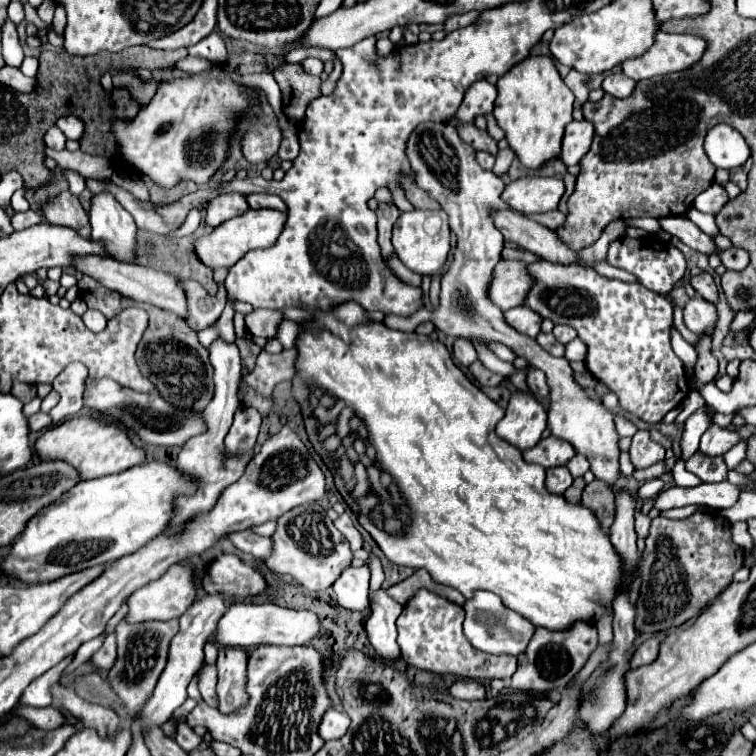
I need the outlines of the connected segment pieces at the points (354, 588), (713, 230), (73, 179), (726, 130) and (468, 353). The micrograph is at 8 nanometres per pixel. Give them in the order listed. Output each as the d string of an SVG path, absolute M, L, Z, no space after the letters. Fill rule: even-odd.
M366 565L348 567L340 575L340 579L334 583L338 605L350 611L366 611L368 609L368 581L370 581L370 569Z
M694 207L688 211L688 217L706 233L706 235L710 235L710 237L716 237L716 235L720 235L720 231L718 231L718 225L716 225L716 221L714 221L714 215L706 215L706 213L698 213Z
M64 171L64 173L66 173L66 179L68 179L68 185L70 185L70 191L74 195L80 195L84 191L84 187L86 187L84 177L78 175L78 173L74 173L74 171Z
M716 125L708 131L704 141L704 151L714 167L736 169L750 157L750 147L746 139L730 125Z
M456 339L456 341L454 341L454 357L456 357L464 367L472 365L472 363L478 359L472 343L466 341L466 339Z

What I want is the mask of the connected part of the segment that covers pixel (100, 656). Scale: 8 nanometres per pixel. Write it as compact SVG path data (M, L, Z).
M108 635L104 639L104 645L94 653L92 665L100 669L110 669L116 661L116 635Z

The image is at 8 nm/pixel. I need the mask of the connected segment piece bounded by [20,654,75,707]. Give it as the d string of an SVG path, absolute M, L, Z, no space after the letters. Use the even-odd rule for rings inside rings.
M75 654L69 655L62 662L58 663L56 667L52 667L50 671L46 671L46 675L40 675L22 695L20 703L24 705L34 705L34 707L46 707L52 703L52 693L50 693L50 687L54 683L58 683L60 679L60 673L64 671L64 667L67 667L72 662Z

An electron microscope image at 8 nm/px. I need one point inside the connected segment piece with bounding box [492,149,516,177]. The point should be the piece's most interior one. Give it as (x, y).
(504, 158)

